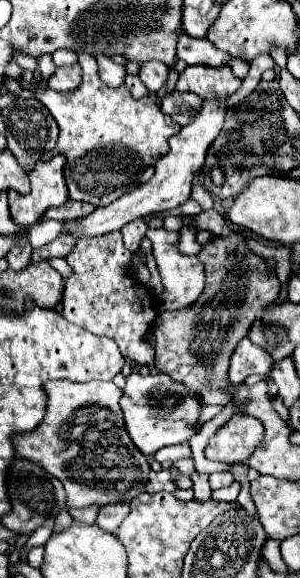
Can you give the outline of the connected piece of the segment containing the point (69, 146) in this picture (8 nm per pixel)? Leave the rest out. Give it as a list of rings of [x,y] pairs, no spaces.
[[[77,53],[77,59],[83,69],[79,89],[59,93],[47,85],[47,79],[41,79],[39,87],[33,89],[33,95],[51,111],[59,125],[61,133],[49,155],[61,153],[67,157],[65,181],[69,187],[69,199],[93,203],[95,207],[109,205],[113,199],[139,185],[139,175],[167,153],[167,139],[181,127],[159,109],[155,95],[149,93],[135,99],[125,85],[117,89],[107,87],[99,79],[97,61],[91,55]]]

